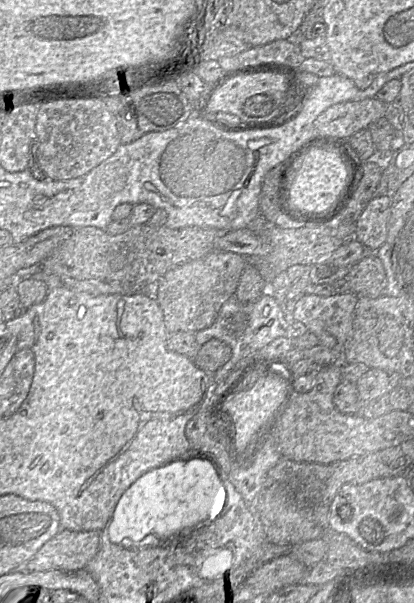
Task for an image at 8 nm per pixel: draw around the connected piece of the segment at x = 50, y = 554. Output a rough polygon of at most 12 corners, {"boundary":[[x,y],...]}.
{"boundary":[[61,530],[21,570],[83,569],[101,531]]}

